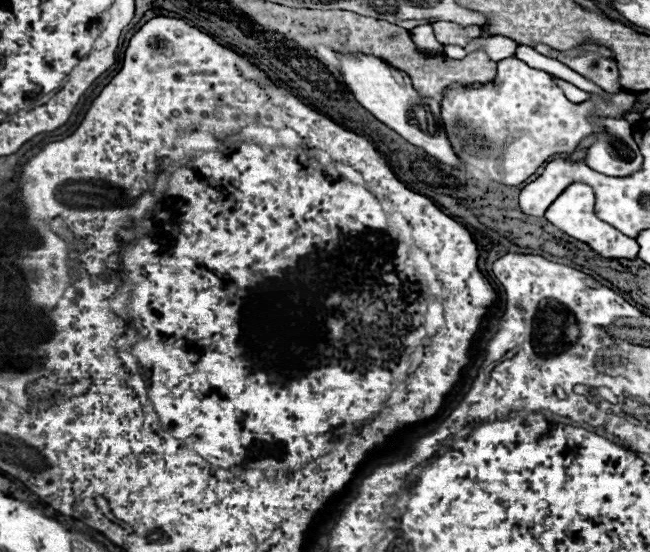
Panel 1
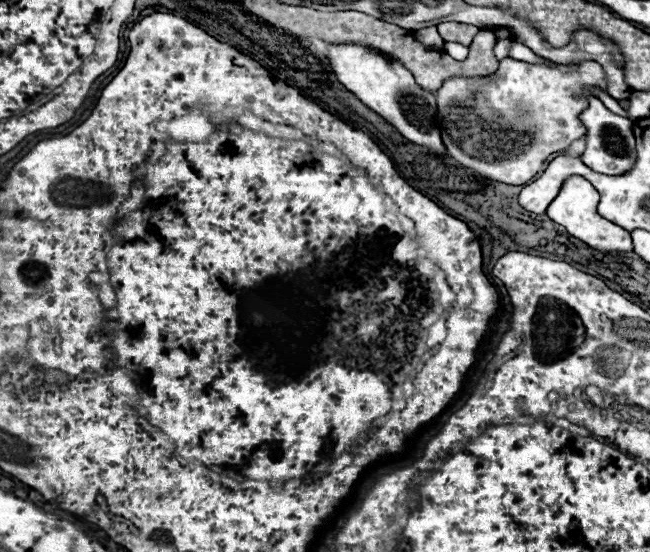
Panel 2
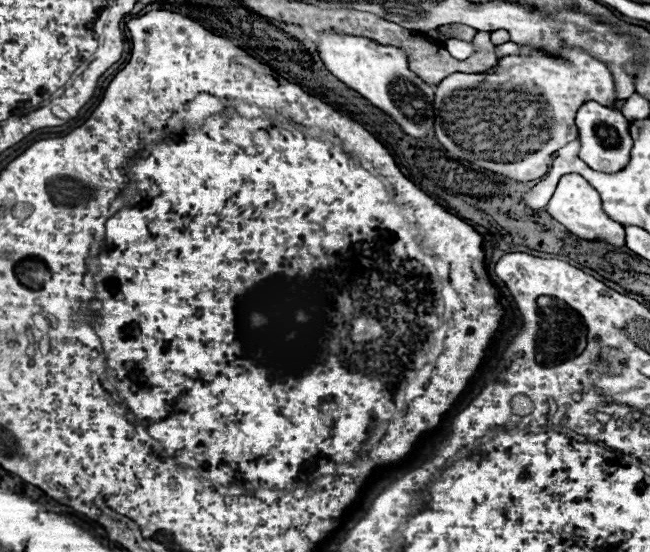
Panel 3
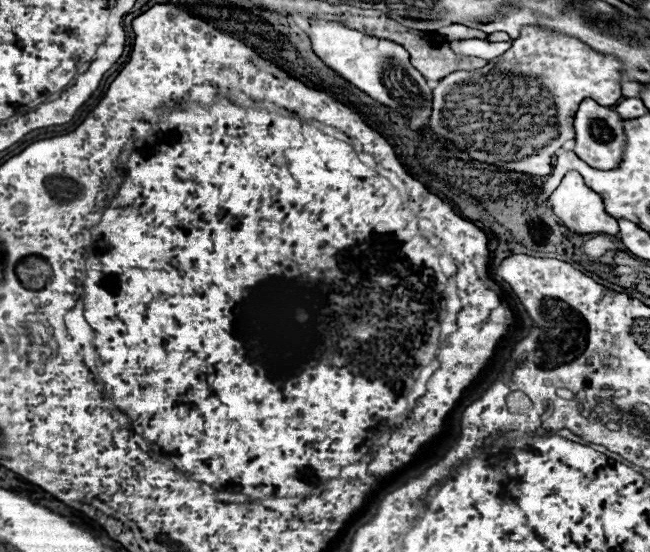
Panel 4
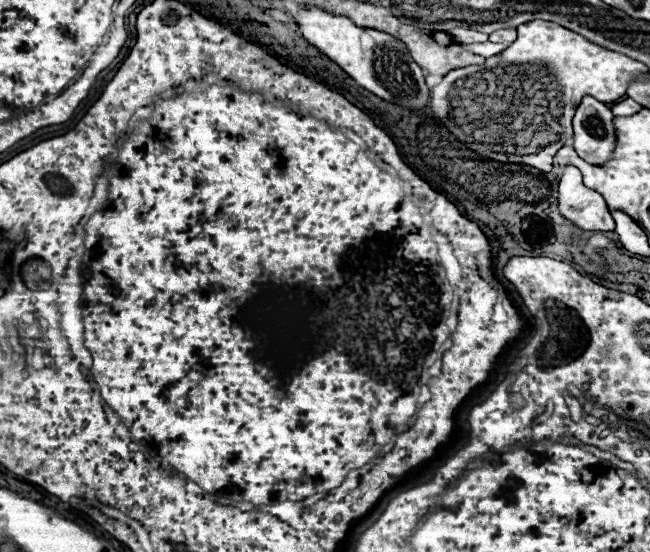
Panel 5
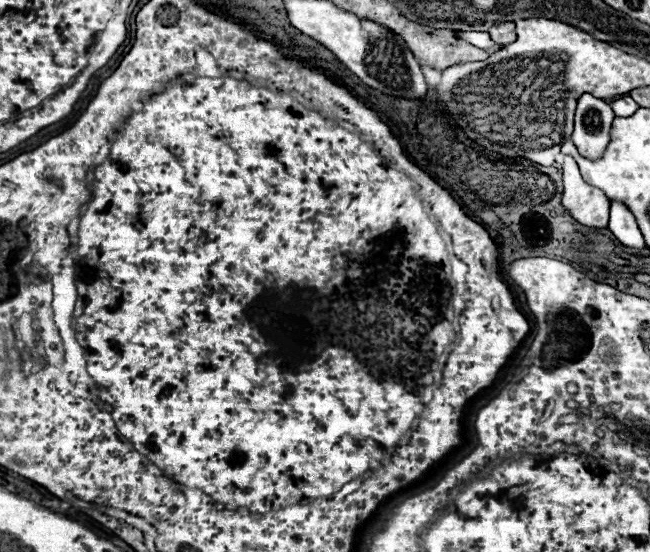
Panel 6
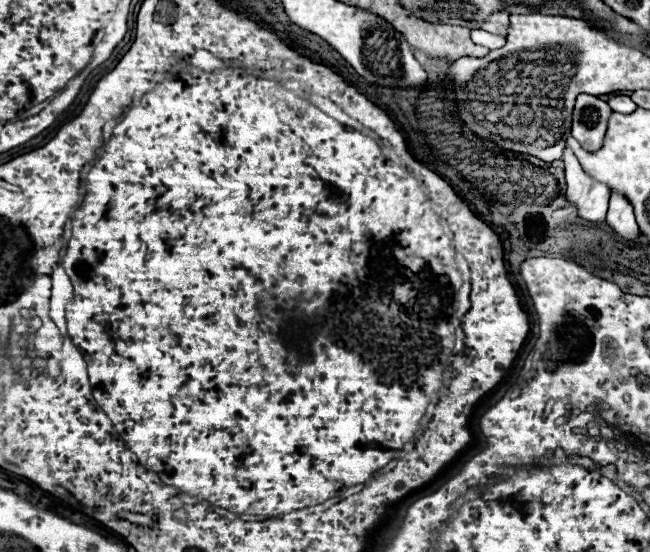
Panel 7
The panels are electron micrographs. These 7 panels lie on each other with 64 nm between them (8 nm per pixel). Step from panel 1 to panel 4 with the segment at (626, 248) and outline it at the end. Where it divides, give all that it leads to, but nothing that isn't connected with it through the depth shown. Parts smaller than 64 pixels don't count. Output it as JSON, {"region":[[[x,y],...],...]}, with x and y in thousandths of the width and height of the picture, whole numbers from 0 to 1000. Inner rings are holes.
{"region":[[[877,308],[862,337],[849,348],[846,355],[846,370],[852,377],[852,388],[883,420],[889,424],[942,424],[942,428],[951,428],[951,402],[929,380],[929,370],[926,370],[926,359],[908,344],[895,319],[886,312],[886,308]]]}

